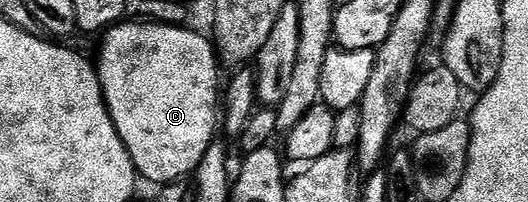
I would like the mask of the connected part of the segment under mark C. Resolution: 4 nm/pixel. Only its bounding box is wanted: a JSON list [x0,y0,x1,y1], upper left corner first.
[97,22,221,186]

